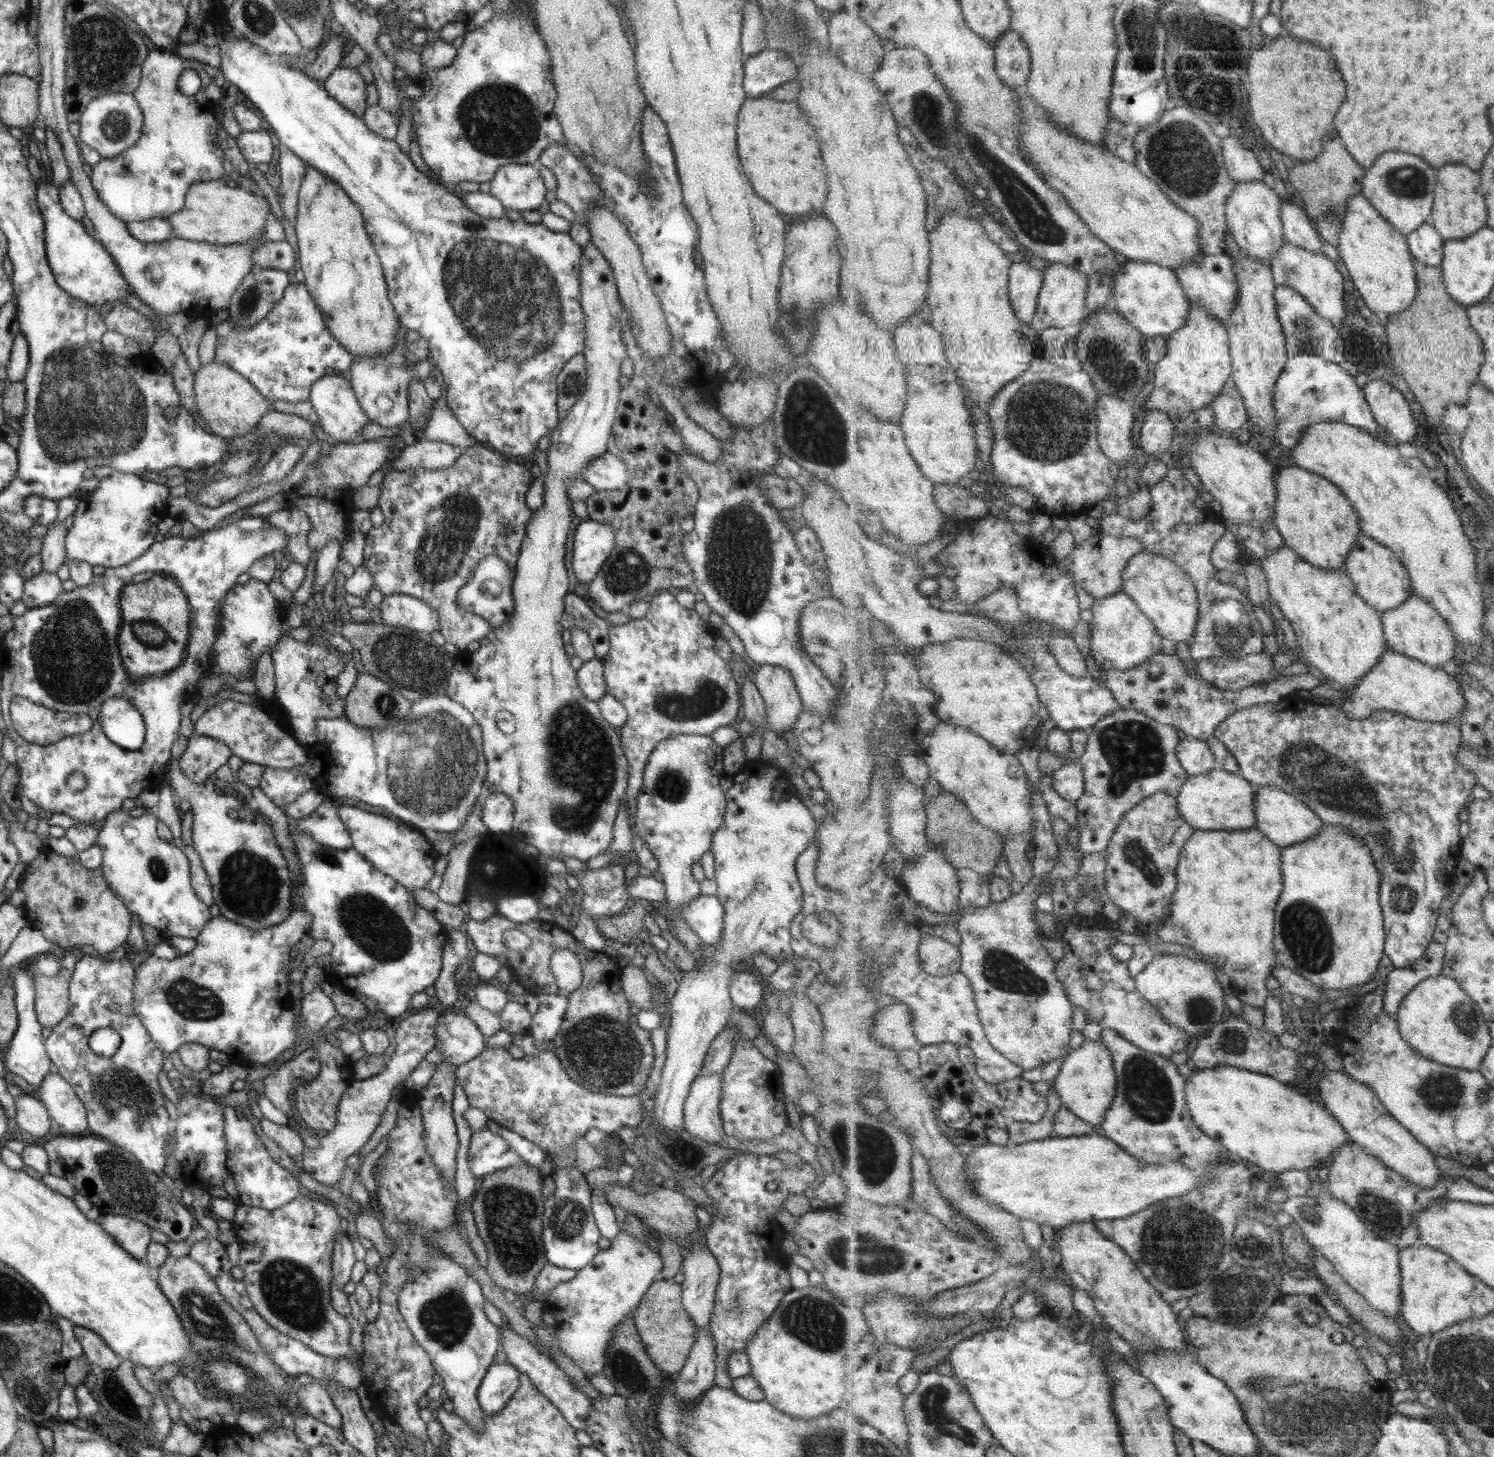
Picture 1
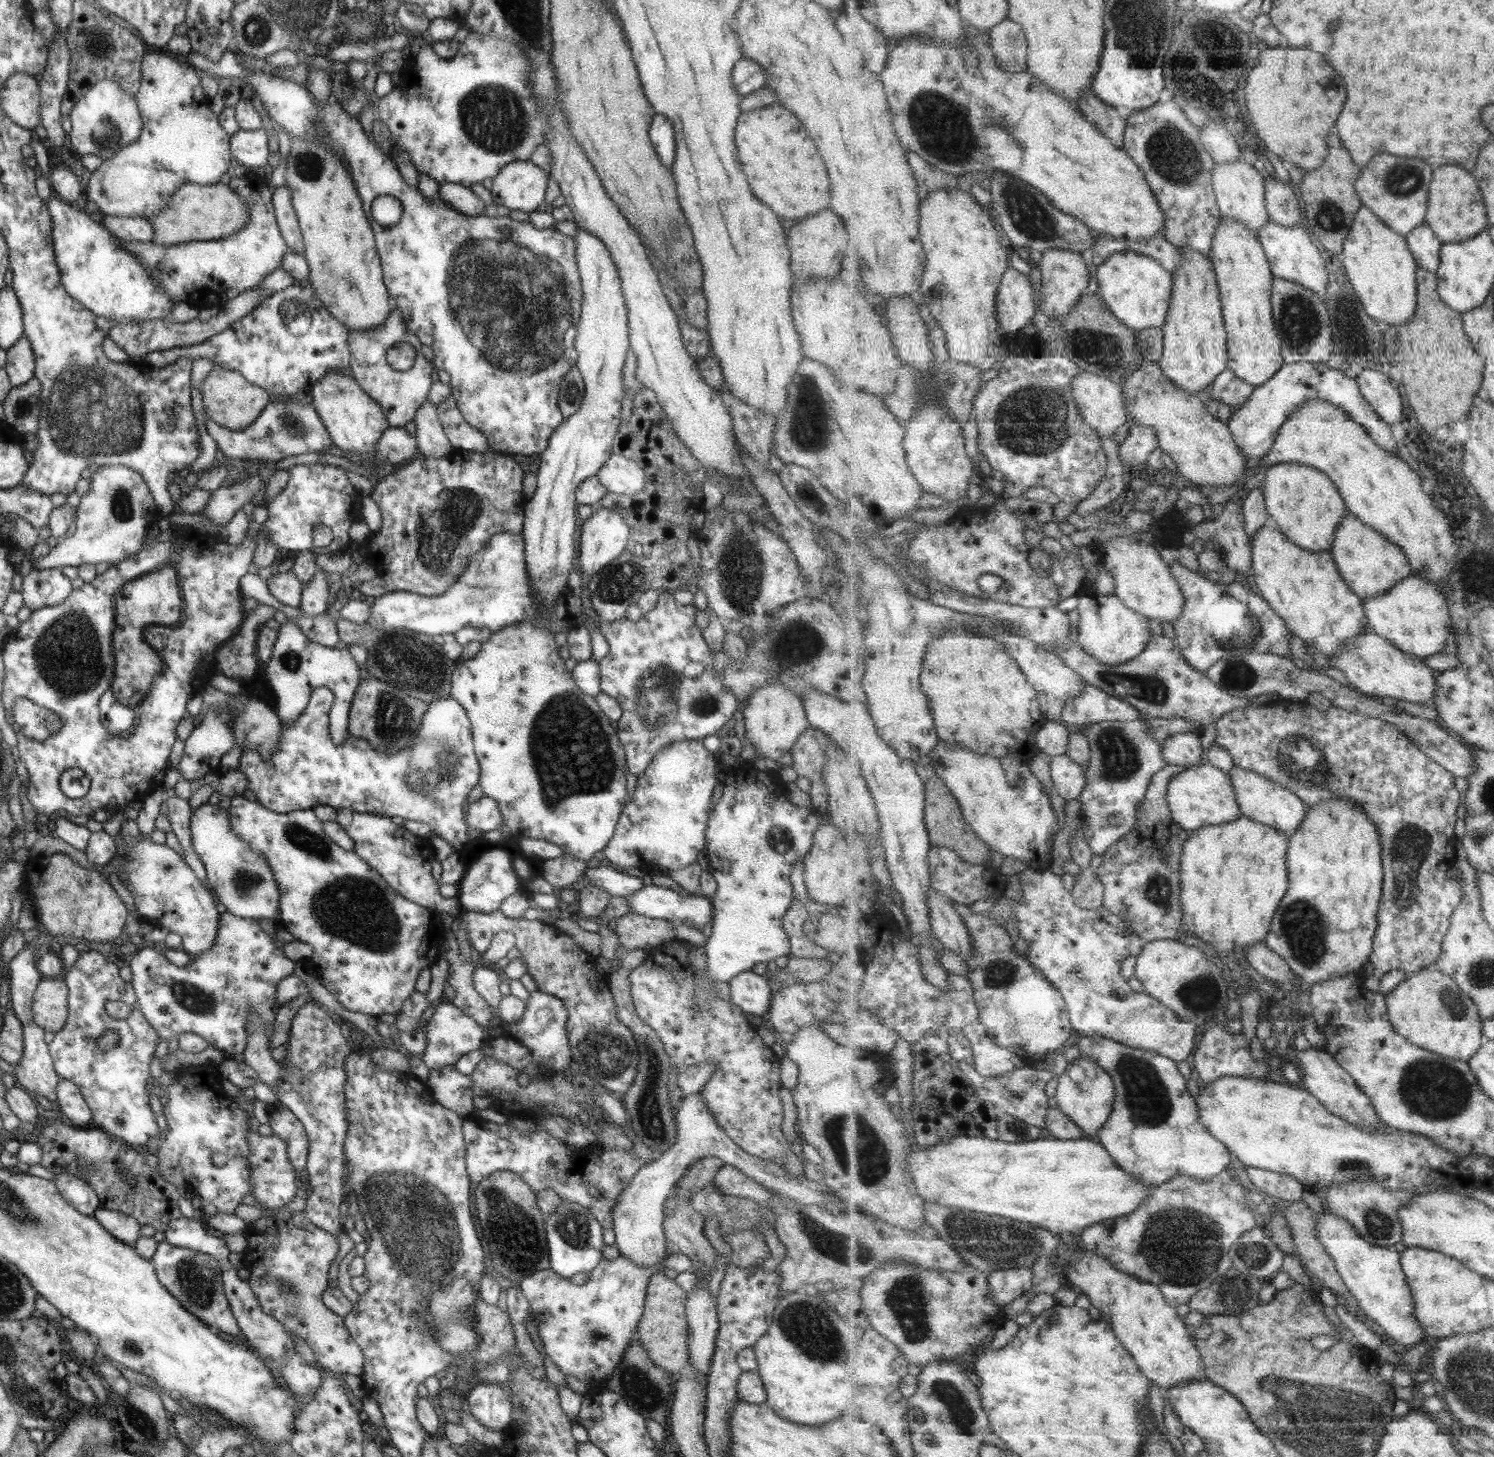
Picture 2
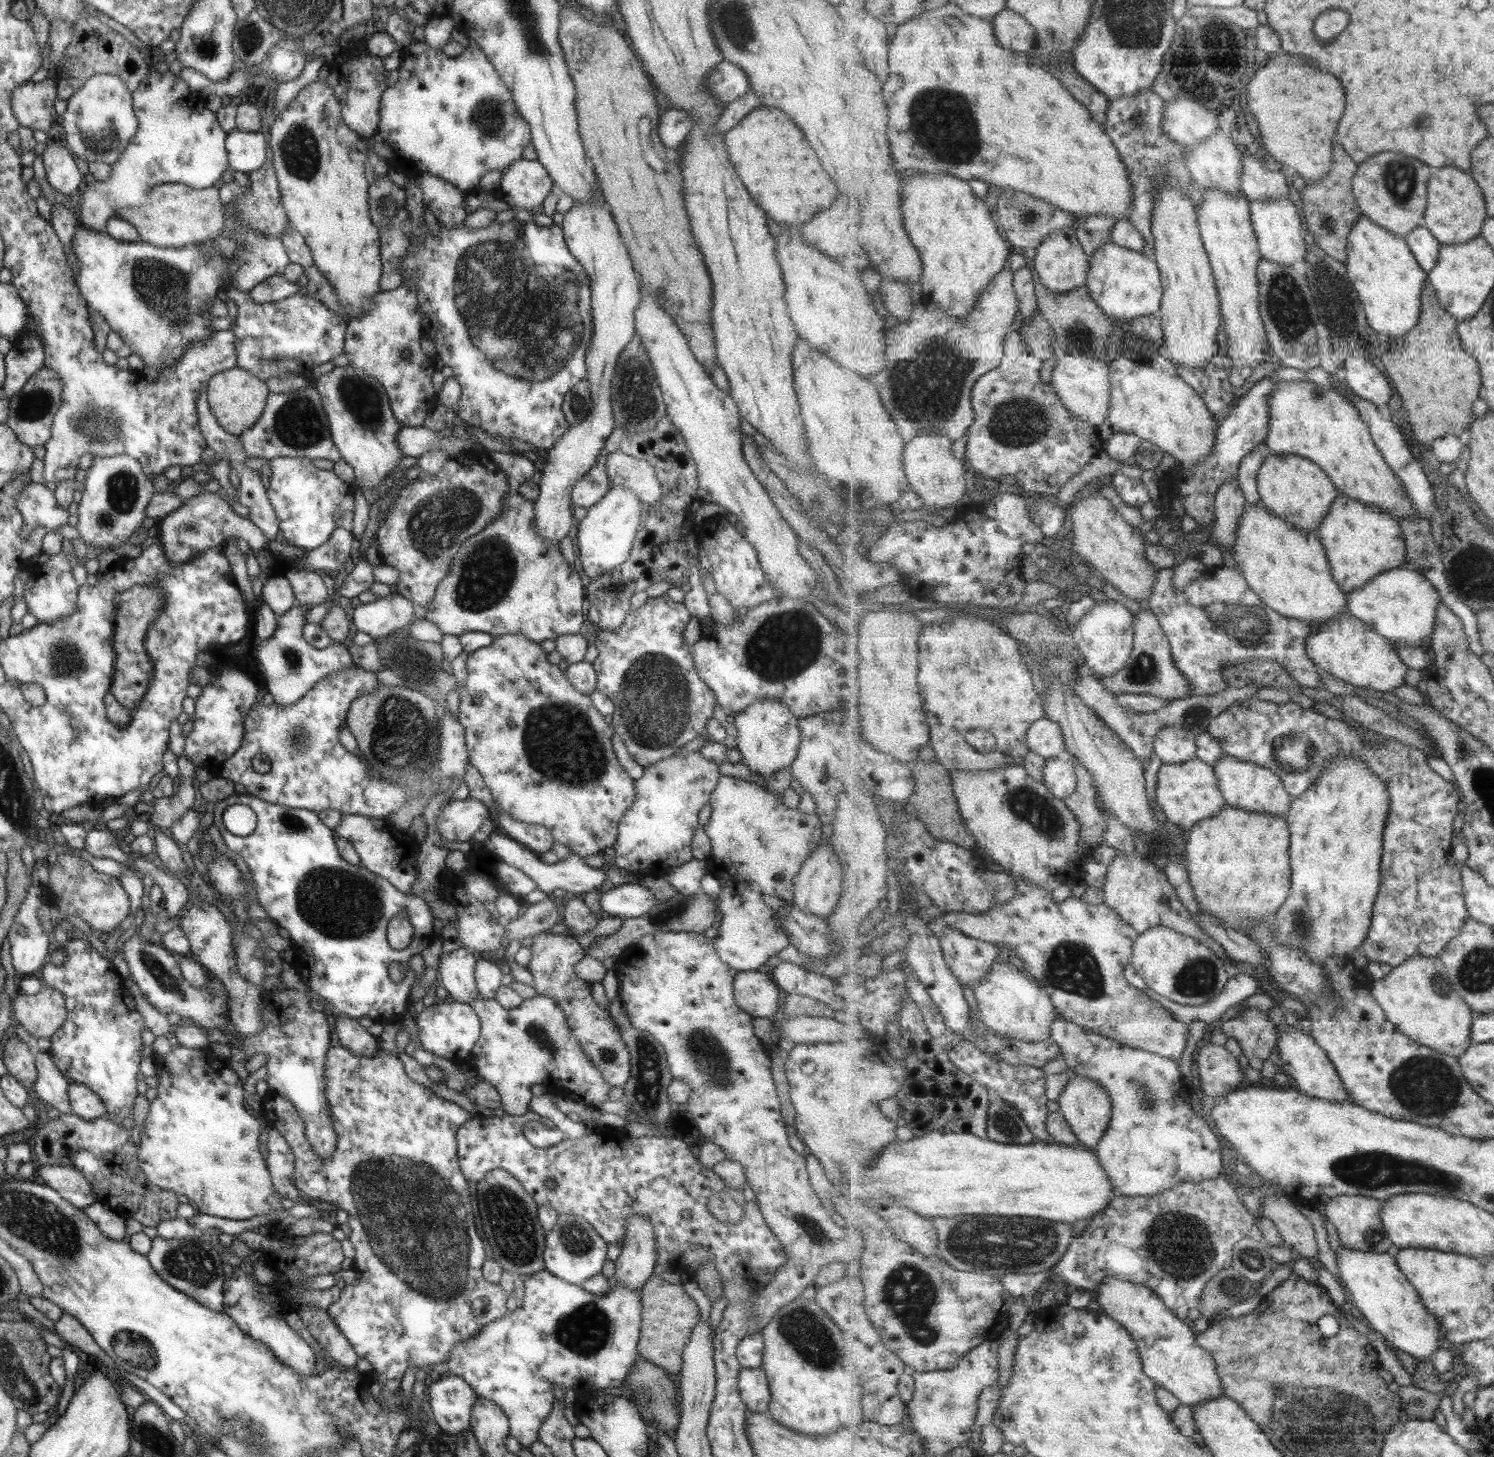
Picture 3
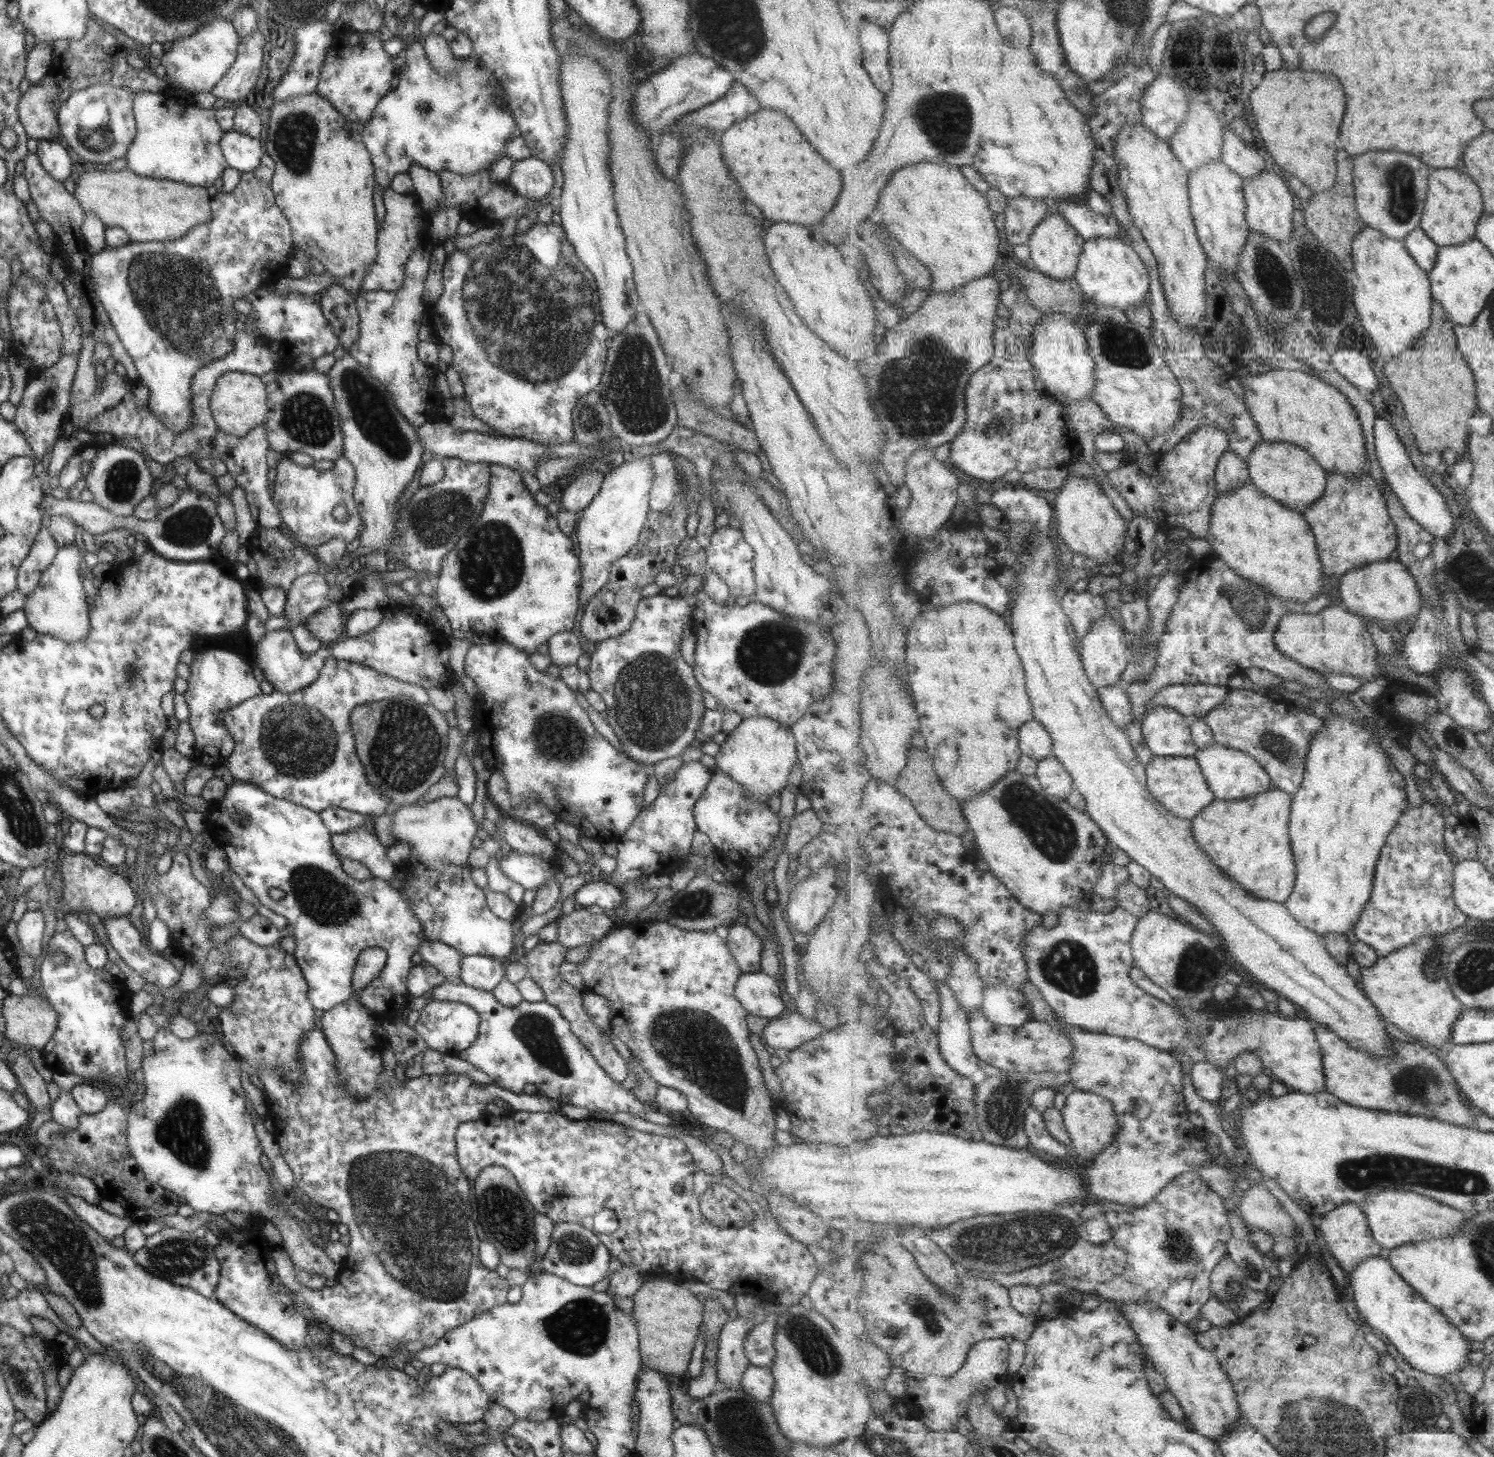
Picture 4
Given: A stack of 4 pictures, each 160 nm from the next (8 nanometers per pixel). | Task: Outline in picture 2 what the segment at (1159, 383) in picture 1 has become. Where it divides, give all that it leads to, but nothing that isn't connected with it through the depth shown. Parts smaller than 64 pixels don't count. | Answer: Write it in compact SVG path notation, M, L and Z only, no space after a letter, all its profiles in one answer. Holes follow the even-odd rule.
M1190 246L1182 247L1182 259L1173 277L1173 296L1167 324L1163 326L1164 352L1159 366L1181 390L1198 395L1229 369L1228 331L1224 320L1216 271L1209 256Z

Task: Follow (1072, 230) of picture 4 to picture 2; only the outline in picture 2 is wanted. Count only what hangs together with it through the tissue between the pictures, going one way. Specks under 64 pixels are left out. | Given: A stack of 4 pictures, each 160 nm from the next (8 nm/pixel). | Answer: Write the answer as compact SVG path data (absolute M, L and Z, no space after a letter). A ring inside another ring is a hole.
M1049 249L1042 253L1042 259L1037 266L1042 277L1039 310L1054 319L1071 313L1080 298L1088 292L1091 282L1092 272L1089 272L1082 254L1074 250Z

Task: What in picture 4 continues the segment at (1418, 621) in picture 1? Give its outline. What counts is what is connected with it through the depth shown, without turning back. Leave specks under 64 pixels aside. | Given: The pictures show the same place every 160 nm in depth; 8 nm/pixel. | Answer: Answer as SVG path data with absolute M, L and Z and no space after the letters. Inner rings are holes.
M1396 558L1372 562L1361 569L1350 570L1340 580L1339 591L1340 605L1381 625L1399 626L1407 618L1419 617L1423 610L1423 596L1415 577Z

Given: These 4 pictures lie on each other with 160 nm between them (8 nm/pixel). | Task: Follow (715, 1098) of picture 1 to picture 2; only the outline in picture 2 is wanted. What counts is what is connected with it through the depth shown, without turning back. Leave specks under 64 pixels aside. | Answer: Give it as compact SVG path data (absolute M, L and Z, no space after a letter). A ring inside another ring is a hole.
M699 1093L684 1097L675 1118L676 1139L660 1156L643 1165L622 1189L618 1203L612 1210L612 1230L614 1245L620 1256L628 1258L635 1266L650 1268L659 1266L659 1260L668 1252L662 1229L664 1219L664 1200L674 1188L674 1184L689 1165L703 1157L717 1157L725 1165L737 1167L745 1176L753 1178L757 1184L772 1190L784 1198L794 1199L800 1205L822 1205L828 1198L828 1187L823 1183L808 1181L806 1178L791 1177L782 1167L771 1160L763 1160L735 1146L722 1128L717 1126L709 1111L700 1099Z

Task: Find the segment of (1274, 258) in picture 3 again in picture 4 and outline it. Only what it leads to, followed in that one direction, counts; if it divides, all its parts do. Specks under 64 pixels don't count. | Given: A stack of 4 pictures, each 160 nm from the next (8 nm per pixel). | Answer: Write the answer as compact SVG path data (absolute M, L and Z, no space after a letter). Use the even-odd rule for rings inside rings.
M1270 169L1256 177L1243 179L1244 193L1247 202L1247 219L1251 230L1259 231L1262 235L1276 240L1281 246L1289 240L1293 232L1293 210L1295 210L1295 198L1278 173L1278 169Z

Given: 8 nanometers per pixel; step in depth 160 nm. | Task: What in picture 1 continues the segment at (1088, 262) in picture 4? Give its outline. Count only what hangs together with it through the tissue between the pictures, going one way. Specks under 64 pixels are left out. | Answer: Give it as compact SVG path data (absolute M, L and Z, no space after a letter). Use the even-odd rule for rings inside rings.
M1122 260L1124 263L1120 268L1122 271L1116 274L1112 288L1116 310L1147 338L1153 336L1169 338L1183 330L1185 324L1189 322L1191 303L1176 271L1156 262Z

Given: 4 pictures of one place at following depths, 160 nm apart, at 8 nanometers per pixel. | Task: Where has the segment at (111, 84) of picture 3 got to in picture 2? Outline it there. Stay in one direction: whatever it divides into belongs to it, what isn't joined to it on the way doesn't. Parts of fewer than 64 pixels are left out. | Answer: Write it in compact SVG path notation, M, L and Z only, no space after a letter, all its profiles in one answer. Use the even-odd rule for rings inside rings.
M107 79L96 82L75 101L68 117L71 120L69 144L81 157L94 154L102 161L111 158L119 149L134 143L141 133L141 119L134 97L122 91L116 82Z

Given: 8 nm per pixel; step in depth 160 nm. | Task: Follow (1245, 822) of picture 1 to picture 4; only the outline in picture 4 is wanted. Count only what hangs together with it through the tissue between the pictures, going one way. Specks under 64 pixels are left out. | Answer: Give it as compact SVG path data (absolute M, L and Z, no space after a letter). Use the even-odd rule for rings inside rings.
M1155 756L1146 766L1148 773L1148 787L1155 795L1161 806L1167 808L1178 818L1193 821L1205 809L1216 801L1216 794L1209 786L1200 762L1193 757L1162 757Z

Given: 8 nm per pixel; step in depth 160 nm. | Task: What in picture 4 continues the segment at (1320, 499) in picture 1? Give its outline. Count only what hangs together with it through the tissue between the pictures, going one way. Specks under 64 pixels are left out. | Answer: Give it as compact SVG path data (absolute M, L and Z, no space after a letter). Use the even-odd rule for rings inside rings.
M1261 441L1250 454L1248 470L1259 490L1301 514L1324 496L1328 486L1328 472L1308 450L1295 443Z

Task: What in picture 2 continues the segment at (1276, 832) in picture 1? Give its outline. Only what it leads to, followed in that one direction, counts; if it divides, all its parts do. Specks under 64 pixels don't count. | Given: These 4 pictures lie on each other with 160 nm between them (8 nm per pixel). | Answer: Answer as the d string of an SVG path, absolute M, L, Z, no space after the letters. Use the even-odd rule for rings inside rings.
M1237 766L1233 767L1229 773L1236 789L1236 797L1240 800L1243 816L1261 822L1261 824L1272 826L1287 836L1288 839L1297 834L1297 830L1301 828L1305 818L1308 817L1309 810L1313 810L1312 806L1306 804L1300 795L1285 788L1282 784L1272 781L1265 775Z

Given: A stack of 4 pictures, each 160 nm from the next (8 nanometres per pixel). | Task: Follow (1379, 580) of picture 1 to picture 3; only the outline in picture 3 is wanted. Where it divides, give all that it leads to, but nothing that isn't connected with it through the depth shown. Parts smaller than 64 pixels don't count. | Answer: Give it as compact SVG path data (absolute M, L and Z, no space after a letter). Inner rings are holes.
M1341 492L1317 534L1325 544L1333 578L1340 583L1341 590L1347 593L1364 587L1378 574L1399 568L1408 561L1405 556L1405 538L1399 522L1381 507L1366 505L1345 497Z

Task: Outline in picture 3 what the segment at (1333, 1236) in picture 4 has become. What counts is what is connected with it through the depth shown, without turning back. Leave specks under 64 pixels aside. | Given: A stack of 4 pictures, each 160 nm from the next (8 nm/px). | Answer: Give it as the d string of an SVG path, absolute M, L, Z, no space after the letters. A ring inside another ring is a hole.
M1339 1195L1332 1198L1325 1207L1324 1214L1327 1220L1335 1226L1340 1244L1355 1250L1365 1252L1387 1252L1394 1244L1388 1237L1386 1226L1381 1220L1384 1203L1377 1198L1365 1195Z

